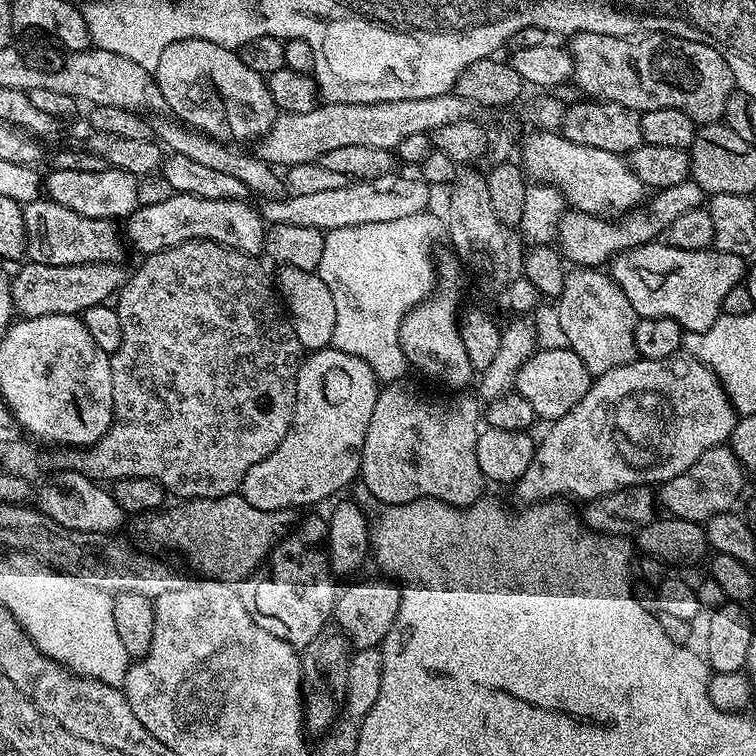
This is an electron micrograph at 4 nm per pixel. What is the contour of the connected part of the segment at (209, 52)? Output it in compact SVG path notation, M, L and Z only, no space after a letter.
M183 40L182 42L170 42L170 46L166 46L166 50L162 50L162 58L158 58L158 66L156 67L154 75L156 77L158 90L162 90L162 98L164 99L167 111L171 113L175 119L186 124L188 128L203 130L210 137L228 138L224 136L233 136L233 138L237 140L237 142L235 142L237 145L244 146L244 143L246 143L247 140L252 142L261 136L265 136L277 118L278 109L274 102L274 98L270 98L267 79L258 75L254 70L250 70L250 66L246 66L246 62L242 62L239 51L223 48L222 46L214 46L214 42L210 42L209 40Z

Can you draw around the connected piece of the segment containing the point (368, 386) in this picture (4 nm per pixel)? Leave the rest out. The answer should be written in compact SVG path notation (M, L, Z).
M331 346L308 352L301 359L298 370L290 430L273 453L246 470L238 489L239 495L244 496L250 506L258 506L258 510L287 512L304 508L307 504L320 504L330 499L335 492L342 491L352 479L355 481L360 475L366 430L381 389L381 381L377 380L374 370L362 362L362 358L354 358L354 354L346 354Z

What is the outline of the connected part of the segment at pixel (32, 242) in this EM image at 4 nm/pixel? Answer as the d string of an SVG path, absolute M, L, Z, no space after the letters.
M41 198L23 205L24 222L26 224L27 259L34 264L50 266L66 266L67 264L119 264L125 258L125 241L115 223L111 220L95 220L82 214L74 214L74 210L66 210L66 206L58 206L58 202Z

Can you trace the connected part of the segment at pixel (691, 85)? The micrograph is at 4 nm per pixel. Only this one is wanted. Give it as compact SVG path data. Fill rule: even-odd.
M578 32L570 40L570 51L572 54L572 80L574 84L584 91L583 95L588 98L597 100L606 100L610 104L621 104L627 108L632 108L638 113L649 112L650 110L682 110L686 114L690 114L697 125L715 124L723 121L724 111L726 110L726 98L730 98L730 94L736 88L736 79L730 70L730 66L722 58L722 54L718 54L716 48L712 48L709 44L704 44L701 40L687 40L681 36L673 36L662 32L650 32L643 38L629 38L627 36L607 36L606 34L594 34L593 32Z

